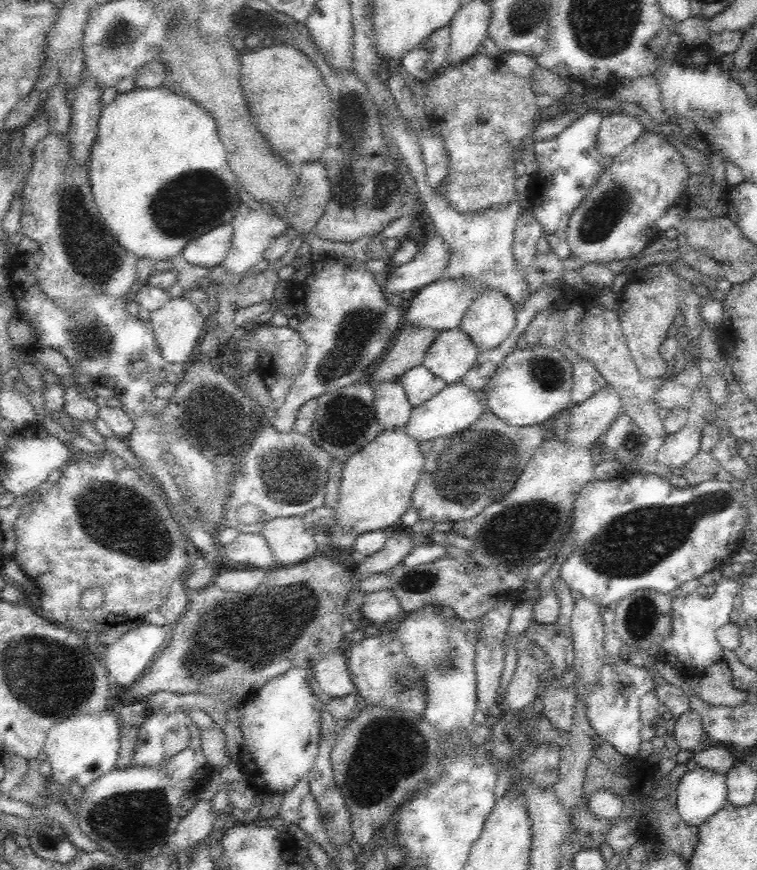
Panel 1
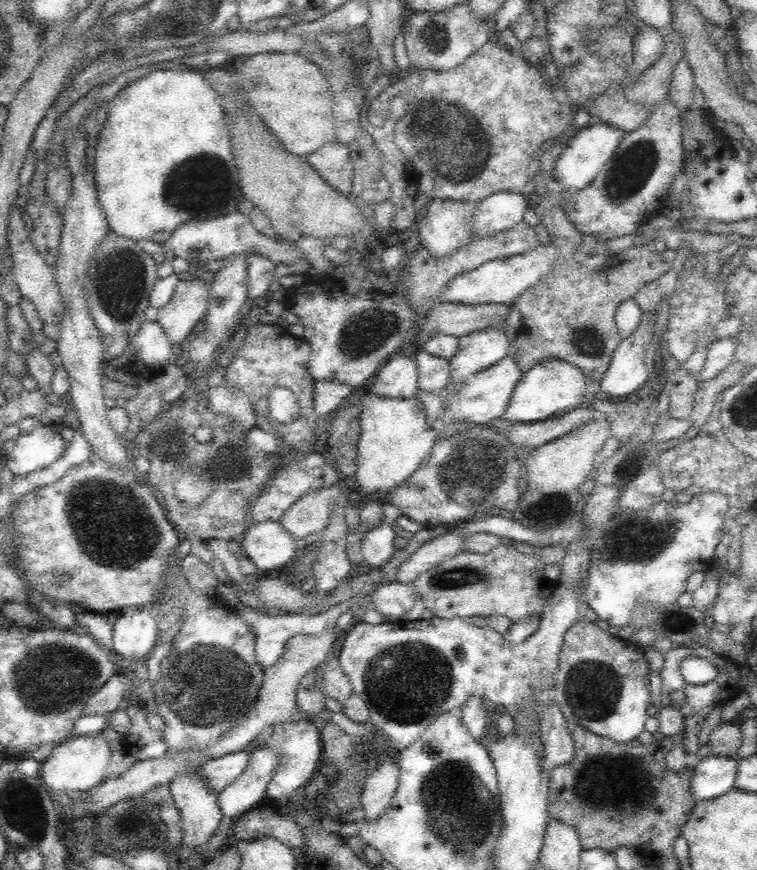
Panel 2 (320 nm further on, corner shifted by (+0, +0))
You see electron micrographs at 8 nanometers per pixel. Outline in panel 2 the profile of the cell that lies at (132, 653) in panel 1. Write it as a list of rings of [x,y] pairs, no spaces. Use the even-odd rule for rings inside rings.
[[[142,608],[133,616],[119,615],[114,622],[110,649],[128,662],[144,662],[156,646],[158,635],[156,619]]]

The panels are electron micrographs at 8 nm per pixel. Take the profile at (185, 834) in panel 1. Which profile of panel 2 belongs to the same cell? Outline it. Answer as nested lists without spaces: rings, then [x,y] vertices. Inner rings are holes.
[[[254,748],[249,753],[244,772],[218,794],[218,807],[223,816],[231,819],[244,814],[266,795],[266,786],[278,766],[278,751],[270,748]]]

